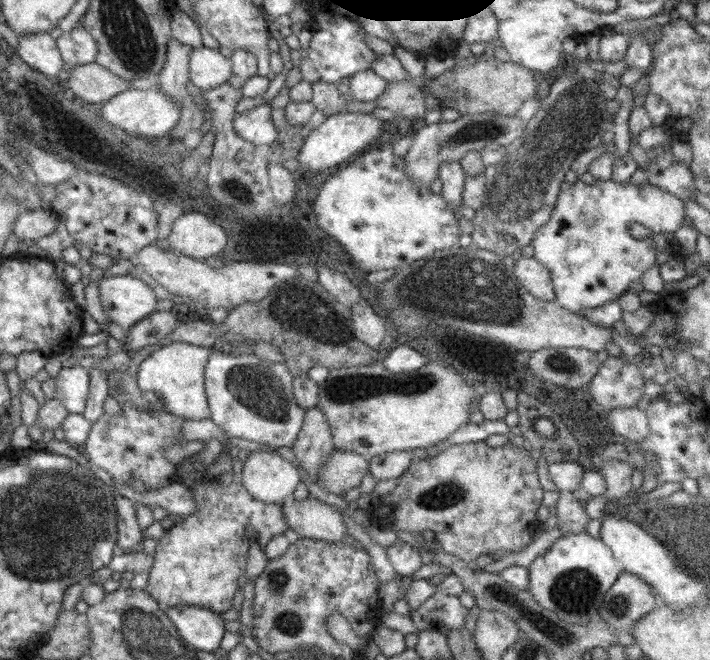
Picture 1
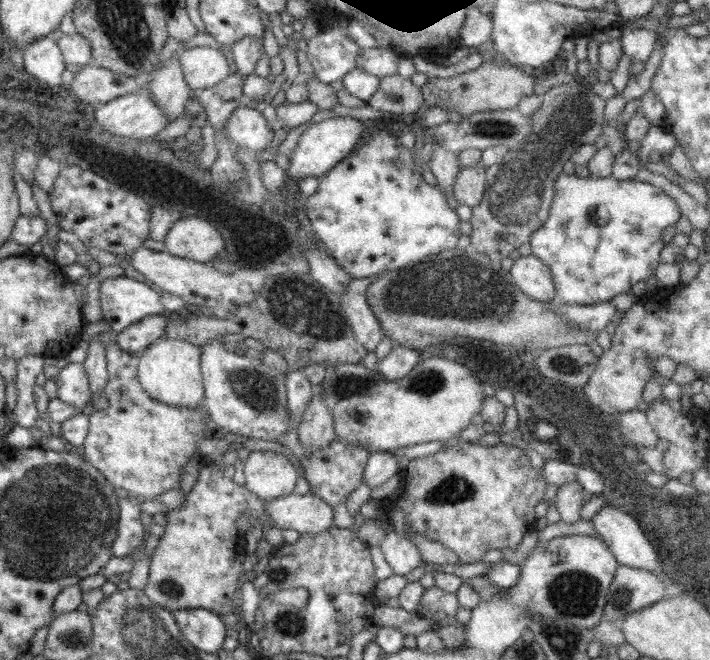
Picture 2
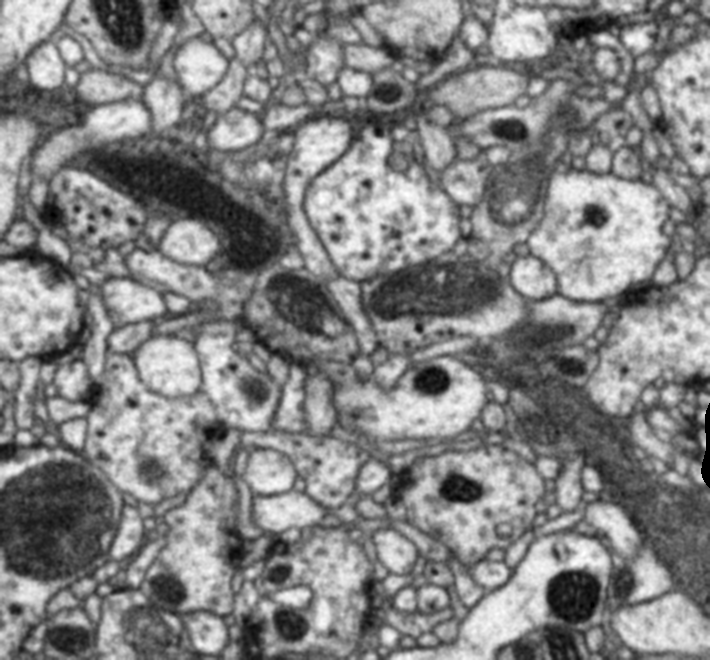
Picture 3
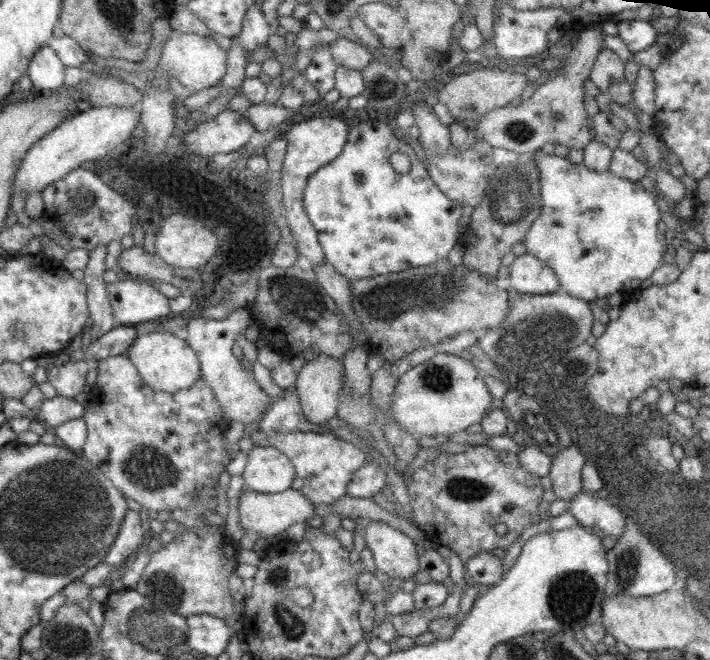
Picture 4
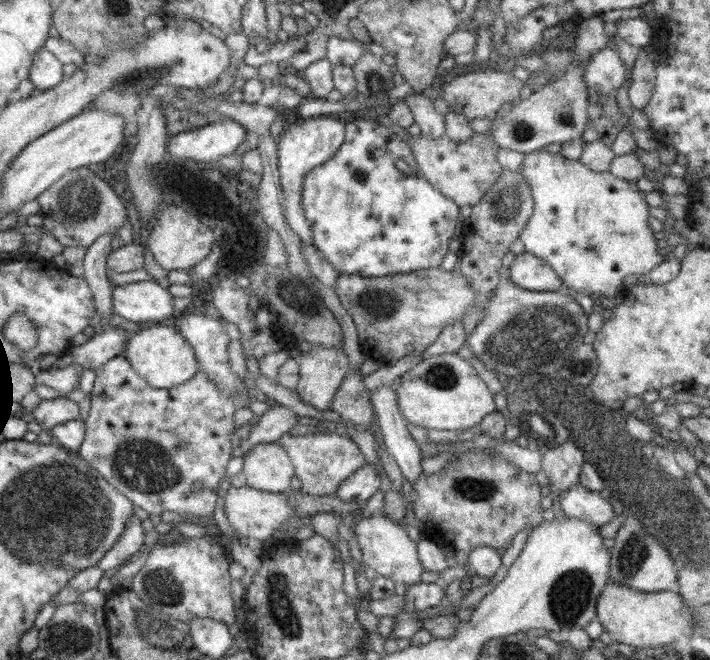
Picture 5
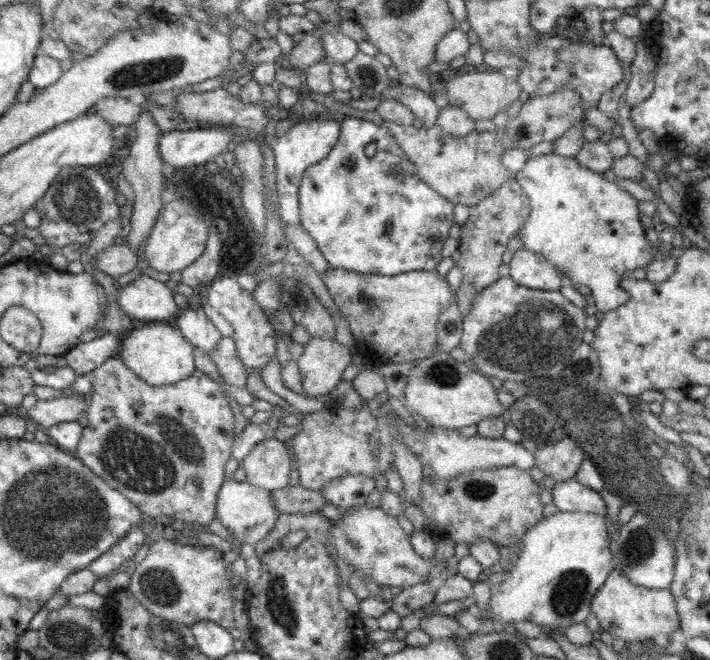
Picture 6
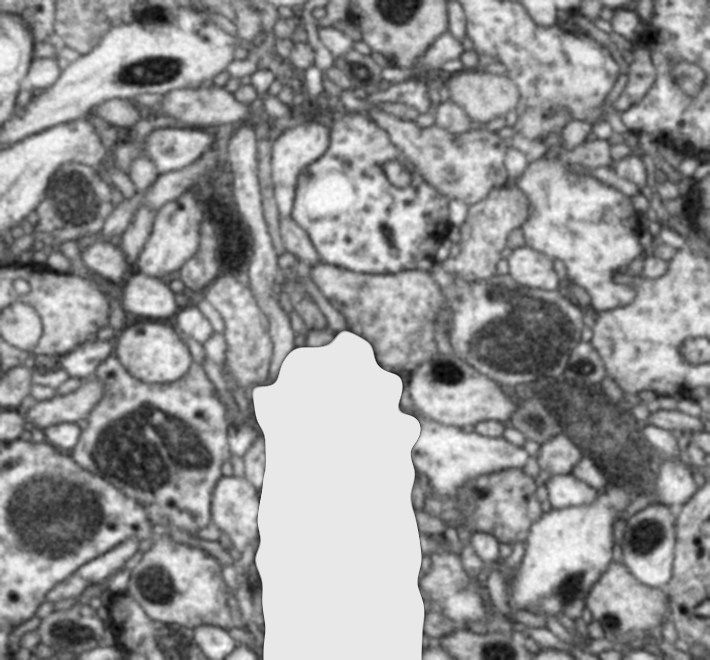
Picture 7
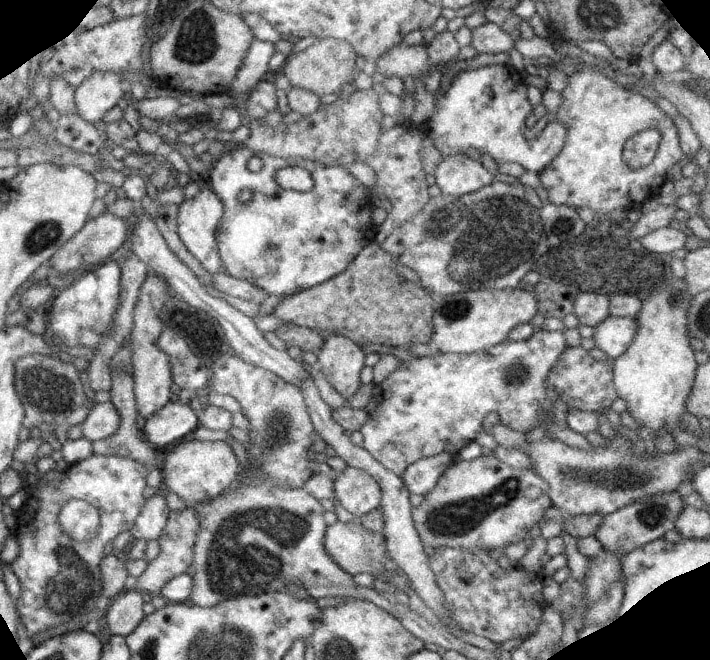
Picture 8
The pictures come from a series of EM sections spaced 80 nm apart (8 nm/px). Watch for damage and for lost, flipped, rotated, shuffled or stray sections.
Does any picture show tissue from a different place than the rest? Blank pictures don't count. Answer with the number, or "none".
none

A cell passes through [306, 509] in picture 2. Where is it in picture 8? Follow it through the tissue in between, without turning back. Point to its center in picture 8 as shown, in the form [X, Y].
[353, 549]

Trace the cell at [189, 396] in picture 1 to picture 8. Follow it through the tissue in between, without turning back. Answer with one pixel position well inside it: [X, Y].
[196, 471]

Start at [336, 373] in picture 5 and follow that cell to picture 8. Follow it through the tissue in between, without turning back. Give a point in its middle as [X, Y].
[341, 360]

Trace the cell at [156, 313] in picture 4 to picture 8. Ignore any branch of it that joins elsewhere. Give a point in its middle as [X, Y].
[174, 421]

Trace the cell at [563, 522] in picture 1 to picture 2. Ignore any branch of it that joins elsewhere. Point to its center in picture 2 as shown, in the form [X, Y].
[569, 500]

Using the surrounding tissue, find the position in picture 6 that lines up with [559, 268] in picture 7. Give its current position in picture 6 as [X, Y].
[559, 268]

